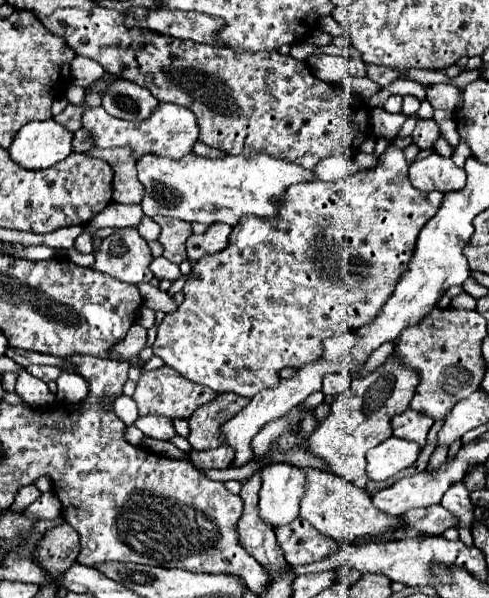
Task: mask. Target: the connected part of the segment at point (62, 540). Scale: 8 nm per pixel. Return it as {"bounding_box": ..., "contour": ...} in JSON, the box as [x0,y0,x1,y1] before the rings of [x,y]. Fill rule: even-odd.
{"bounding_box":[37,523,81,575],"contour":[[[63,523],[45,533],[45,539],[37,547],[37,563],[49,571],[49,575],[61,575],[67,571],[81,551],[79,535],[69,523]]]}

